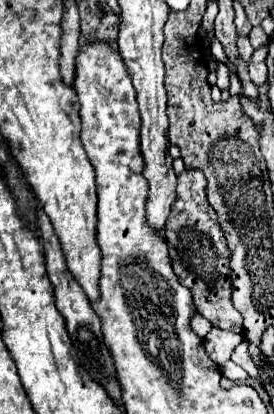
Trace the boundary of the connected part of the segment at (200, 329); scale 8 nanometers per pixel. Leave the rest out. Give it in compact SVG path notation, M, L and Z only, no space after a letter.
M195 312L195 316L191 316L191 328L195 330L195 334L197 334L199 338L205 338L205 334L211 330L211 324L209 324L209 320L205 320L199 312Z

